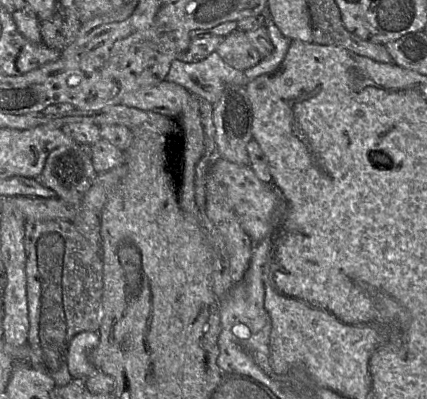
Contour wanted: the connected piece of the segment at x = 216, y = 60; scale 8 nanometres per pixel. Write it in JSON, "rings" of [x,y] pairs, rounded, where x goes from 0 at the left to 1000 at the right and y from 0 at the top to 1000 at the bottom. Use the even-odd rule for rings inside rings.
{"rings":[[[506,130],[464,155],[407,150],[386,203],[417,211],[499,263],[534,211],[574,216],[581,208],[567,178],[534,165]]]}

